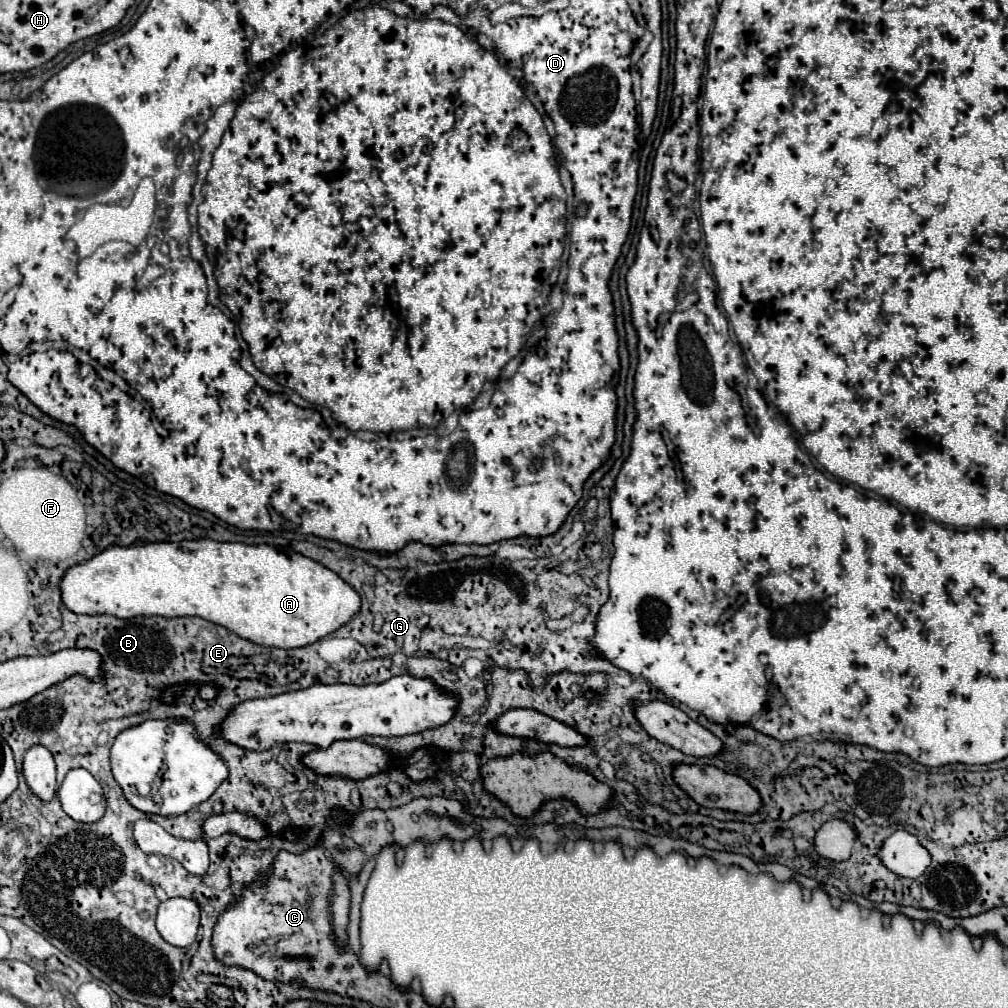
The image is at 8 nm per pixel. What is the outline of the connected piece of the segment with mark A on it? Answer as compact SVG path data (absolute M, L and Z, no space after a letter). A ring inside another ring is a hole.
M213 539L109 547L93 559L71 567L65 573L61 581L61 597L67 609L85 615L109 613L119 619L133 619L139 615L197 615L201 619L223 625L225 629L251 643L279 649L311 645L349 623L361 609L361 597L351 585L347 585L331 569L303 557L301 553L285 551L273 545L217 543Z

